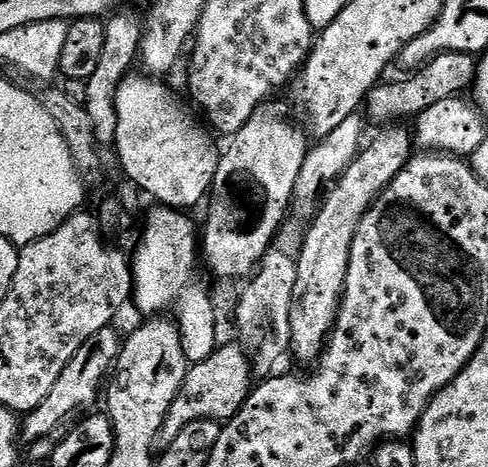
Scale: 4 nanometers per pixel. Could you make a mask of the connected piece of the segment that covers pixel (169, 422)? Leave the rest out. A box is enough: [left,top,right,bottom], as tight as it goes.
[158,343,253,447]

